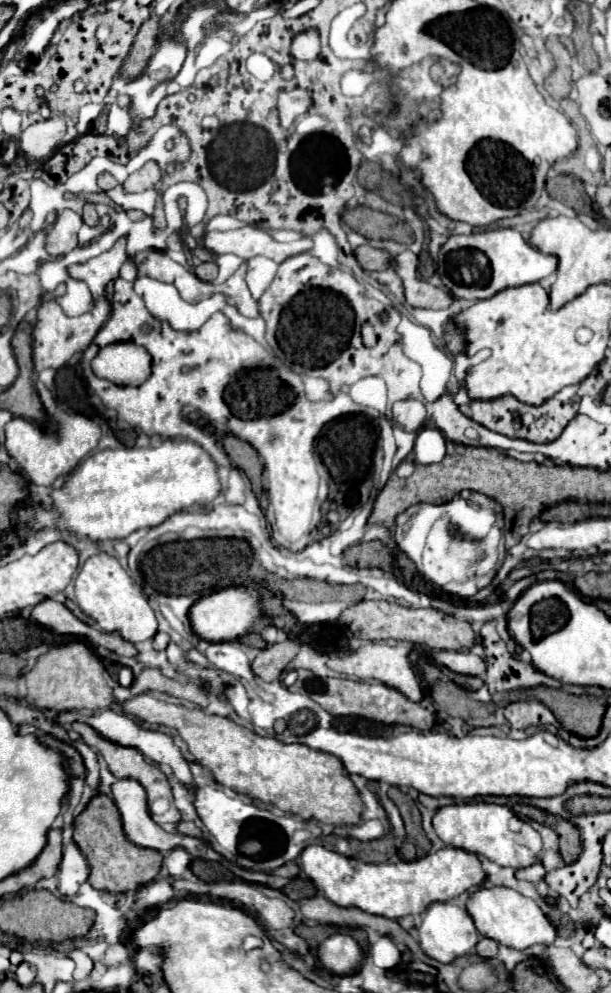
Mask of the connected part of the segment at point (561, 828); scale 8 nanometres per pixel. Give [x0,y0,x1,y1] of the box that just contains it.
[545,813,583,863]

